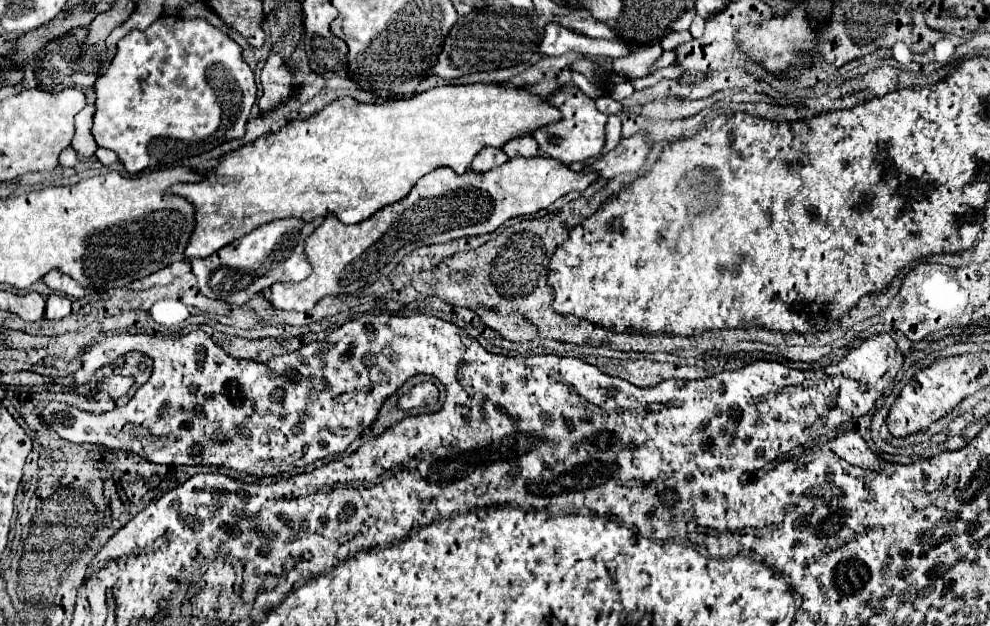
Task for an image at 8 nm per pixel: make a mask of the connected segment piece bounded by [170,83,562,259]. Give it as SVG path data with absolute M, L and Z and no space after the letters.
M502 83L434 87L410 99L384 103L360 103L352 97L340 97L304 121L290 121L278 133L262 135L252 145L226 153L222 163L210 171L204 181L170 187L170 193L192 201L196 207L196 227L184 255L186 259L204 259L248 231L286 217L314 221L318 217L336 215L342 223L366 221L384 205L404 199L416 181L430 171L450 167L458 175L466 173L480 149L488 145L500 149L510 139L530 135L538 127L560 119L562 113L548 105L546 97Z

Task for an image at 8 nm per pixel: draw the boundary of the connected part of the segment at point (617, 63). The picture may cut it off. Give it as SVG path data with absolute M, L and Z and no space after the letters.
M650 45L650 47L640 47L632 51L626 57L618 57L612 61L612 71L624 77L646 77L652 73L652 65L656 59L662 55L660 45Z

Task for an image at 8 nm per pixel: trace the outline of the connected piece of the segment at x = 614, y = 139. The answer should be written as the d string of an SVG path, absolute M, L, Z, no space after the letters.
M610 115L608 125L606 125L606 147L604 147L604 153L614 149L620 143L620 139L622 139L620 137L620 127L622 127L620 117L618 115Z

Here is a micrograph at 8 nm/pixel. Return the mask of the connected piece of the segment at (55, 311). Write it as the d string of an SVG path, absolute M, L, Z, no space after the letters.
M50 295L46 297L46 309L44 309L44 319L62 319L72 313L72 303L66 297L60 295Z

